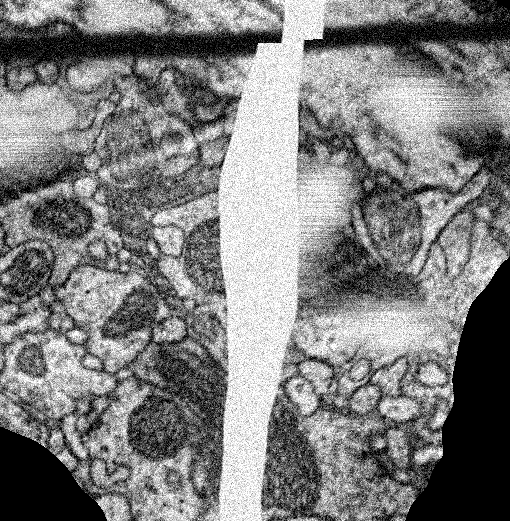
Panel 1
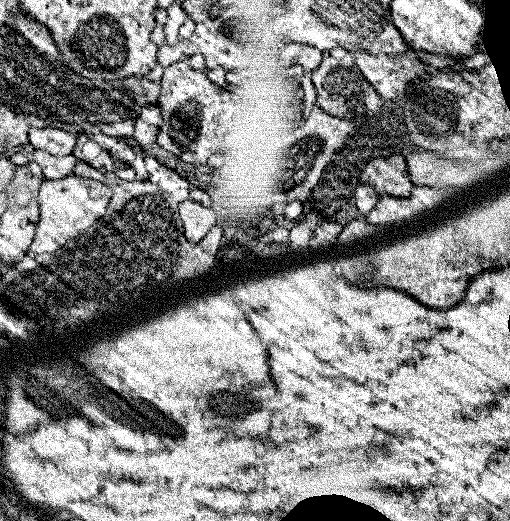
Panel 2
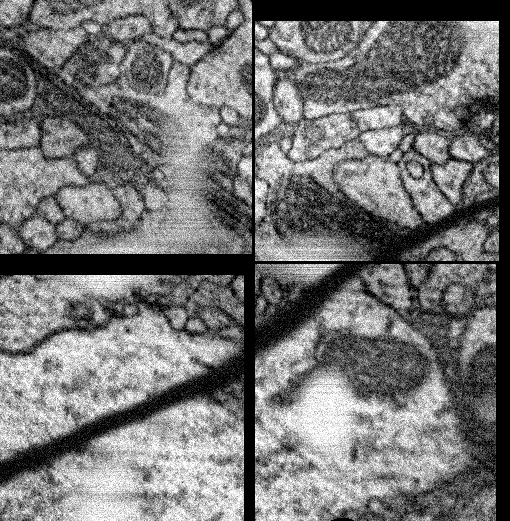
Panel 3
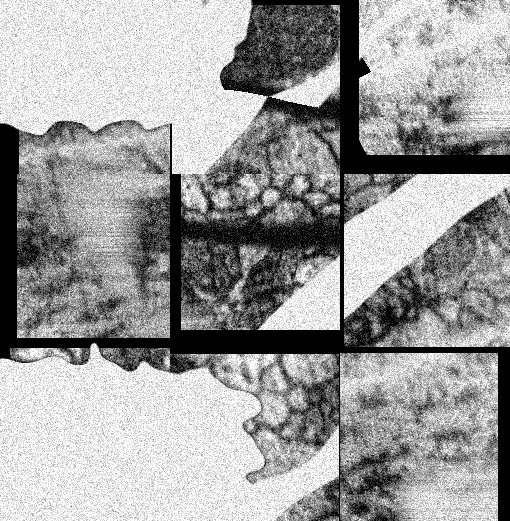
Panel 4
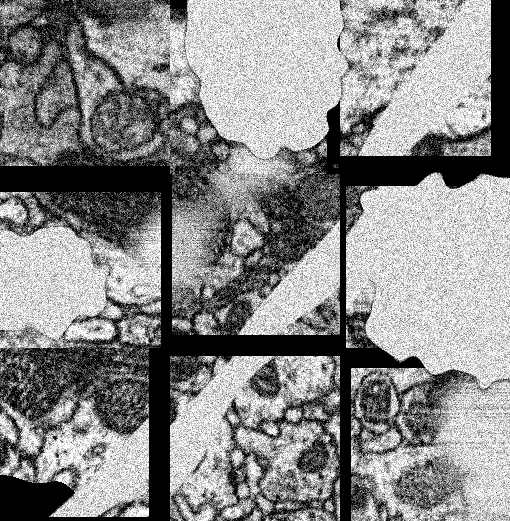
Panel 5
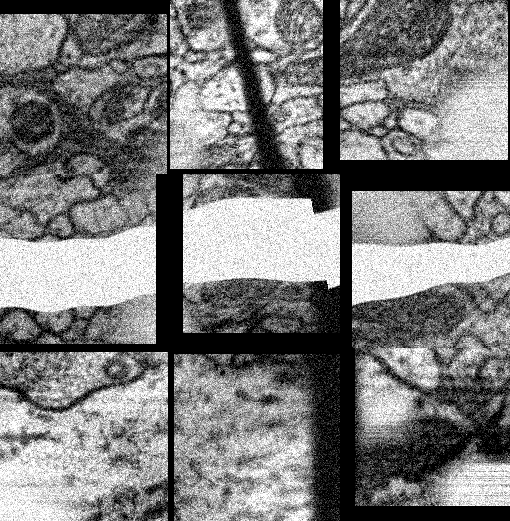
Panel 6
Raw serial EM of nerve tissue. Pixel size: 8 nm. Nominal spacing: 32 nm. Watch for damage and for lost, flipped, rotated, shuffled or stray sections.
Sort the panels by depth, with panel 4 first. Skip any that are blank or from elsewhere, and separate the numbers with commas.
4, 6, 3, 2, 5, 1

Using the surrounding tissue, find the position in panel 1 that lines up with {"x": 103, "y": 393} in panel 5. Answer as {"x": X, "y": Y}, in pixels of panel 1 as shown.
{"x": 180, "y": 435}

